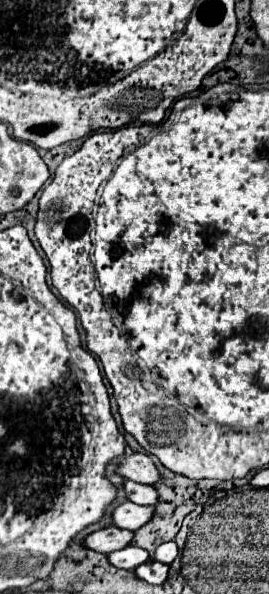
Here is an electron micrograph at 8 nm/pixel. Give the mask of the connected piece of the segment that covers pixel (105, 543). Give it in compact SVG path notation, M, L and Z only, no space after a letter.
M114 525L98 529L90 535L86 535L84 539L84 547L98 551L98 553L112 553L118 549L124 549L126 545L130 545L130 537L134 537L132 531L122 531Z

